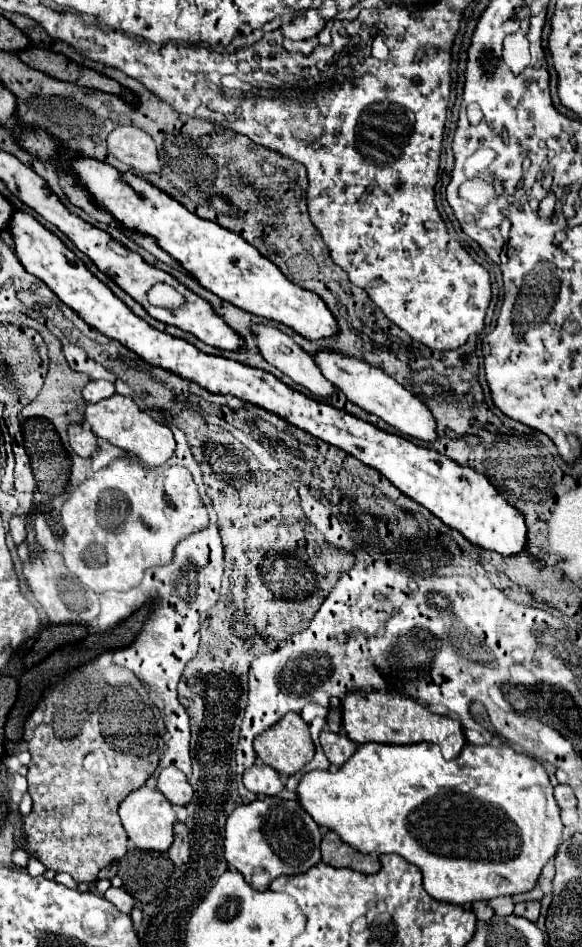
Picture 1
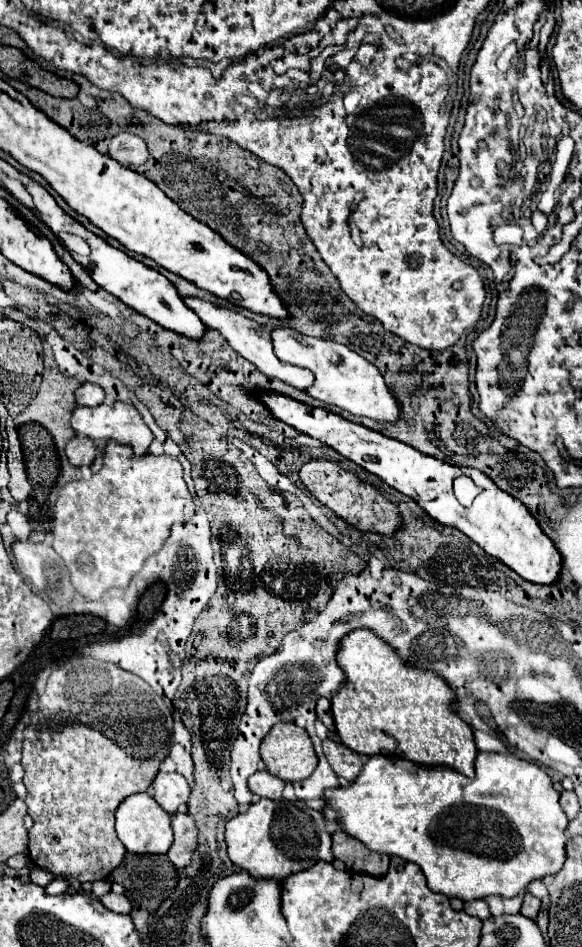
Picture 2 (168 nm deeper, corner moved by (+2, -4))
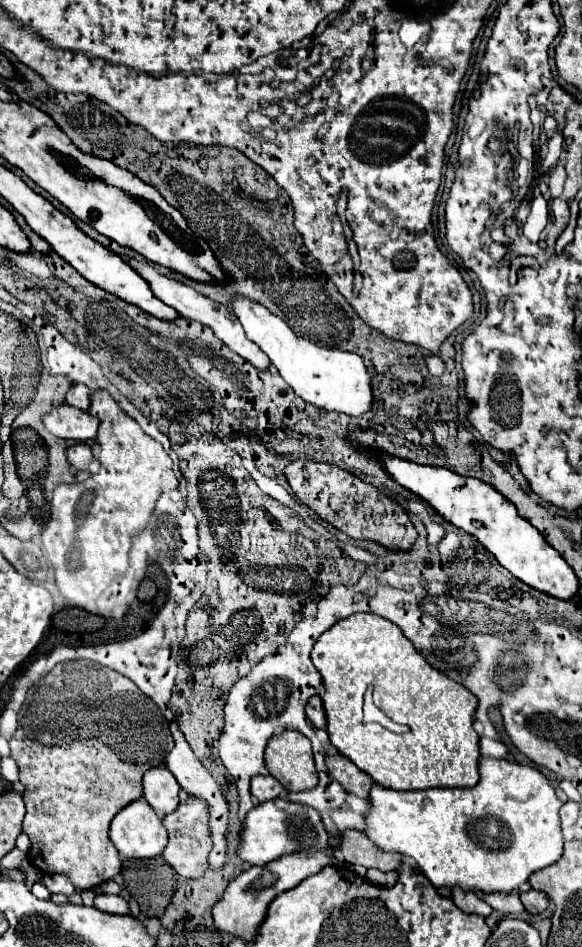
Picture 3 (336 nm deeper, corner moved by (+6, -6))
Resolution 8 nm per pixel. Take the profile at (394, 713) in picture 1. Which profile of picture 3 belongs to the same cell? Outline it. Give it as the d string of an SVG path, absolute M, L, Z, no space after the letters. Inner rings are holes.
M354 614L354 616L348 616L346 620L340 620L340 622L336 622L330 630L326 630L320 638L318 638L318 642L316 642L316 646L314 646L314 650L312 650L312 662L316 664L316 668L318 668L318 672L322 674L322 680L324 680L324 686L326 686L326 694L322 696L322 702L324 702L324 710L326 710L326 720L328 720L328 734L330 734L330 742L338 748L338 752L340 754L344 754L346 758L350 758L360 770L364 770L366 774L370 774L376 782L380 782L382 786L388 786L388 788L396 788L396 790L422 790L422 788L468 788L468 786L474 786L476 782L478 782L478 758L480 758L480 752L478 752L478 736L476 736L476 730L472 728L472 722L474 722L474 710L476 710L476 706L478 706L478 700L476 700L476 696L472 694L472 692L468 692L464 686L460 686L458 682L454 682L454 680L450 680L446 674L442 674L442 672L438 672L436 668L432 668L420 654L418 654L418 650L410 644L410 640L400 632L400 628L396 628L392 622L388 622L388 620L384 620L384 618L380 618L380 616L374 616L374 614ZM376 670L396 670L396 676L402 676L402 682L404 682L404 686L402 688L410 688L410 692L420 692L420 716L418 716L418 720L410 726L410 730L408 732L404 732L404 734L400 734L400 736L396 736L396 734L392 734L390 730L386 730L386 728L370 728L370 730L366 730L368 726L362 726L364 722L362 722L362 718L360 718L360 712L362 712L362 700L364 700L364 692L368 690L368 688L373 688L373 700L374 700L374 680L376 680L376 676L378 676L378 672Z

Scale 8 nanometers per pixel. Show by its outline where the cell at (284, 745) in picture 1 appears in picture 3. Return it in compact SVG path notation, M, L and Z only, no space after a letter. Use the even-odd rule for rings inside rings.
M284 730L268 740L264 762L286 790L300 792L318 784L318 772L312 758L310 740L294 730Z

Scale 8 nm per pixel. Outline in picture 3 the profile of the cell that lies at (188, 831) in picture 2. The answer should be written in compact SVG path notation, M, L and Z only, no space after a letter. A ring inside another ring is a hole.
M188 798L186 802L180 802L180 806L164 818L164 826L170 834L170 842L164 850L164 860L184 878L202 878L208 870L208 854L210 854L210 836L208 836L208 810L200 798Z

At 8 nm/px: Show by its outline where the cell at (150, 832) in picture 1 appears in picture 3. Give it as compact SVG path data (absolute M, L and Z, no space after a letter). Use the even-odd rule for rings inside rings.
M140 798L114 816L110 840L126 858L156 858L168 844L168 832L162 818L144 798Z

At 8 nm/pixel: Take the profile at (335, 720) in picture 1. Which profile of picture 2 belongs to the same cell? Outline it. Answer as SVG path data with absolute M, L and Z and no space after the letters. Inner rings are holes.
M320 698L320 700L316 702L316 716L318 716L318 720L320 720L330 732L334 732L334 720L332 720L330 700L328 700L328 698Z

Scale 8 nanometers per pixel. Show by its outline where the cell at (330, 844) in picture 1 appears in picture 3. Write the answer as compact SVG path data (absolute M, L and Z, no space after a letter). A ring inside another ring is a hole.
M358 830L342 832L338 854L348 864L360 864L364 868L376 868L382 872L398 870L402 862L400 854L380 850L376 844L368 842L368 838L364 838L364 834Z

